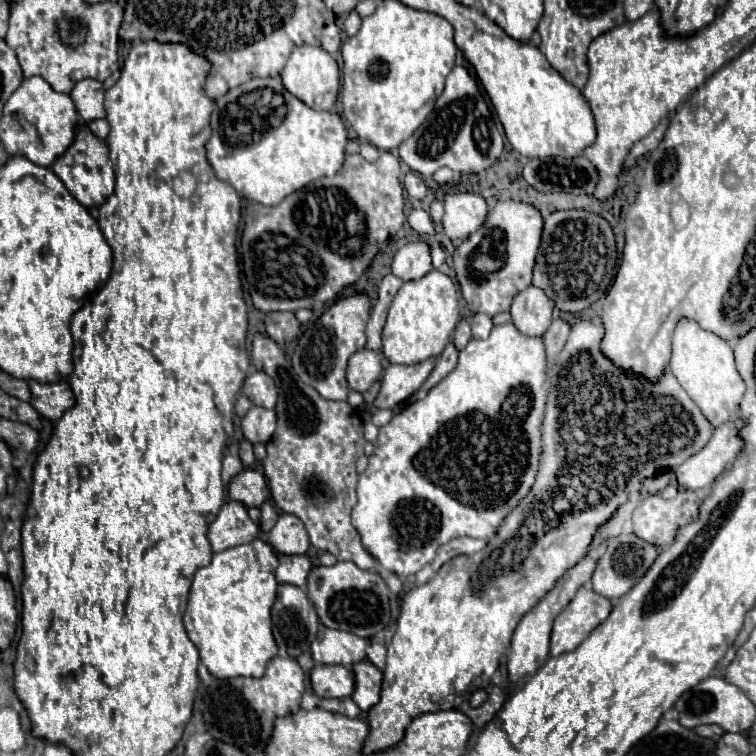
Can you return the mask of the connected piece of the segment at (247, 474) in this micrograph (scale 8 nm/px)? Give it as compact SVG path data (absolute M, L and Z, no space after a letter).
M245 470L229 484L229 498L241 502L245 508L261 508L269 500L269 490L263 474Z

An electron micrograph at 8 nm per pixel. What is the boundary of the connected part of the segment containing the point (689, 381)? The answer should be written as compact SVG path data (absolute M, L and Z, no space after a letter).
M681 318L677 322L673 332L673 354L669 360L669 370L713 426L725 424L737 412L745 394L745 382L735 368L731 344L721 340L717 334L703 330L695 320Z

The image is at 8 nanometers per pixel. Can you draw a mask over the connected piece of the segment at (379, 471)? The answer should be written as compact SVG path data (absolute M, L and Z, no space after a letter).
M513 322L493 326L491 336L485 340L471 340L465 350L459 352L457 368L443 378L437 386L429 390L429 394L423 400L413 402L403 412L395 414L389 424L379 428L379 438L375 442L375 452L369 456L367 470L359 476L357 484L357 506L351 512L351 522L355 530L361 536L363 546L369 550L369 554L389 572L395 572L397 576L413 576L417 574L425 564L429 564L437 552L439 546L447 544L453 538L469 536L469 538L481 538L489 540L495 536L499 524L503 518L519 504L519 500L531 490L539 462L541 462L541 422L545 414L545 402L549 392L549 376L547 376L547 356L545 356L545 344L543 338L537 336L525 336L517 332Z

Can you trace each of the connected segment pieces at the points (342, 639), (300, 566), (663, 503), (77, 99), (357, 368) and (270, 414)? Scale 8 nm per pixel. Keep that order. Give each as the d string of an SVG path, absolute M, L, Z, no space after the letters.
M319 628L311 644L311 654L316 664L351 666L367 660L367 640L351 632Z
M279 556L279 566L275 570L275 578L279 584L293 584L305 588L307 576L311 570L311 562L307 556Z
M683 488L673 500L647 496L633 512L633 532L659 548L669 546L675 540L677 528L697 516L699 504L699 494Z
M81 80L75 84L71 98L77 106L79 116L85 122L97 120L97 118L105 118L105 106L103 106L103 98L105 98L105 88L99 80Z
M363 348L349 358L347 382L349 382L351 390L357 390L363 394L375 380L379 380L381 372L383 372L381 354Z
M253 406L241 420L241 430L243 430L243 436L251 444L257 444L257 442L265 444L271 440L273 432L275 432L275 422L277 422L275 410L265 410L265 408Z

